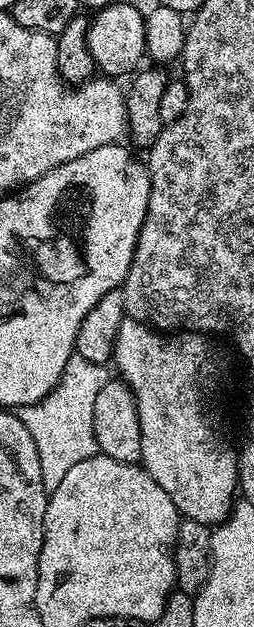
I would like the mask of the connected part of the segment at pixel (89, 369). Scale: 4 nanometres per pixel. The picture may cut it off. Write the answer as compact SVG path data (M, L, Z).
M72 353L57 386L35 404L18 409L17 415L37 445L40 459L41 482L48 495L61 486L62 479L72 466L96 455L96 435L93 434L93 407L105 382L110 380L108 367L93 363Z

